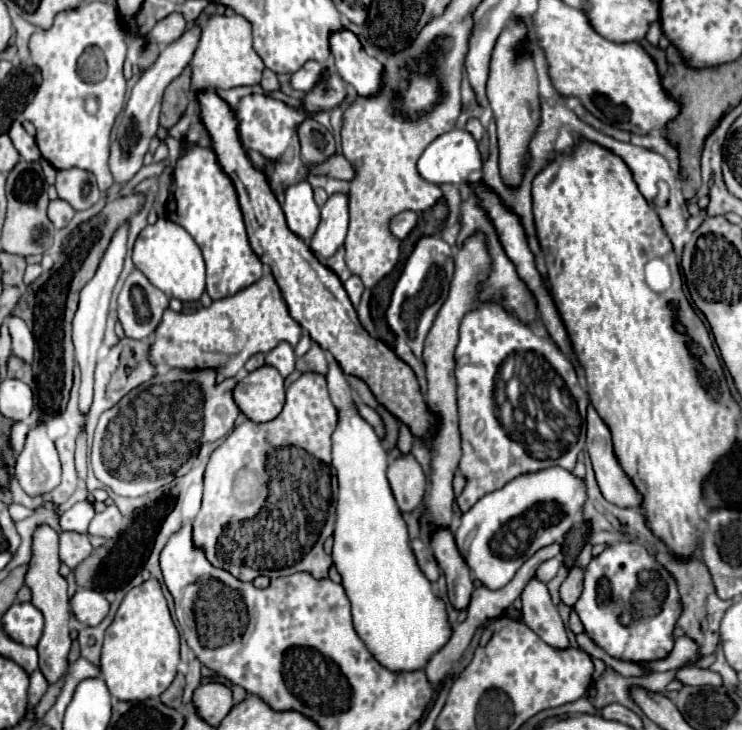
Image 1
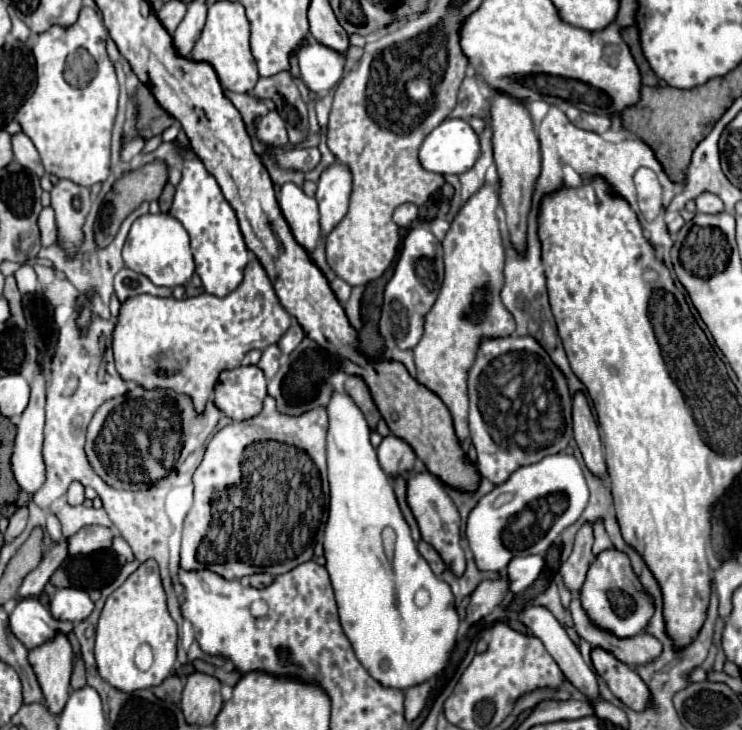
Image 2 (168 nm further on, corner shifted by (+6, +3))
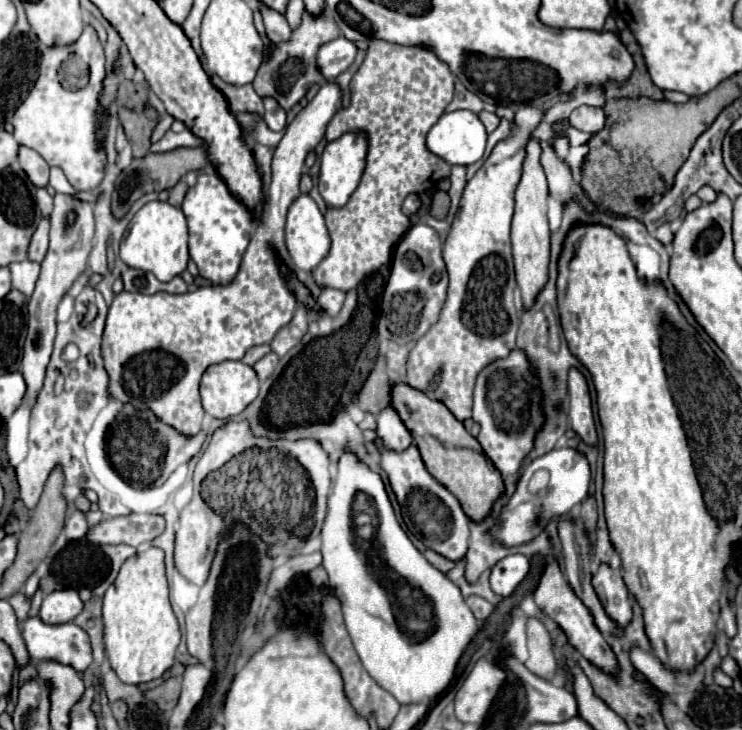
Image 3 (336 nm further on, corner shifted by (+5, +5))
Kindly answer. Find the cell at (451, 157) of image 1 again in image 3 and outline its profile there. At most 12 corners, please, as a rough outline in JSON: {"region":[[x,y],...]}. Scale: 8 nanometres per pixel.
{"region":[[443,114],[427,148],[447,164],[481,160],[487,132],[477,114]]}

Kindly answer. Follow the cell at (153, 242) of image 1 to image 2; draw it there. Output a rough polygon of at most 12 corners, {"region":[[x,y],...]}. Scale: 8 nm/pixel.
{"region":[[170,214],[134,220],[126,266],[156,286],[194,274],[186,228]]}

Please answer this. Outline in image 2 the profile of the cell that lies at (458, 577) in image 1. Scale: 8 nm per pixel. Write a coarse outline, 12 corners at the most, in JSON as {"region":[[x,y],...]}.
{"region":[[426,470],[406,478],[422,540],[454,574],[466,568],[458,508]]}

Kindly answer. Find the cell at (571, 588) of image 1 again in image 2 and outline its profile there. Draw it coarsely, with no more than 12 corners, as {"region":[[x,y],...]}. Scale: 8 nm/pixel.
{"region":[[592,524],[576,532],[570,558],[560,572],[564,584],[578,592],[592,564]]}

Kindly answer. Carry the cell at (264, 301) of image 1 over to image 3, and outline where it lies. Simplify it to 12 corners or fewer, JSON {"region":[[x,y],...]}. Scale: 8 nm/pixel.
{"region":[[337,84],[285,128],[235,280],[121,292],[103,360],[115,400],[191,436],[203,372],[269,344],[297,300],[275,252]]}

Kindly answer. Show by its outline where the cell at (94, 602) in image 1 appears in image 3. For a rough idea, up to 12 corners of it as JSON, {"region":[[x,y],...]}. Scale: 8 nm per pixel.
{"region":[[55,590],[43,598],[39,618],[71,622],[83,610],[77,590]]}

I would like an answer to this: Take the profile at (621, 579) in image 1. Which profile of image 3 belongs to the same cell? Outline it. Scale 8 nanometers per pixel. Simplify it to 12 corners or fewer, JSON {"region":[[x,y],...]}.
{"region":[[601,564],[593,588],[605,612],[627,626],[631,598],[621,570]]}

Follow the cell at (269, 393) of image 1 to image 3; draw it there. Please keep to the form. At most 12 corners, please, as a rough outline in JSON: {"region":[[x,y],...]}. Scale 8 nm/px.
{"region":[[243,362],[209,366],[203,408],[213,418],[241,414],[259,394]]}

